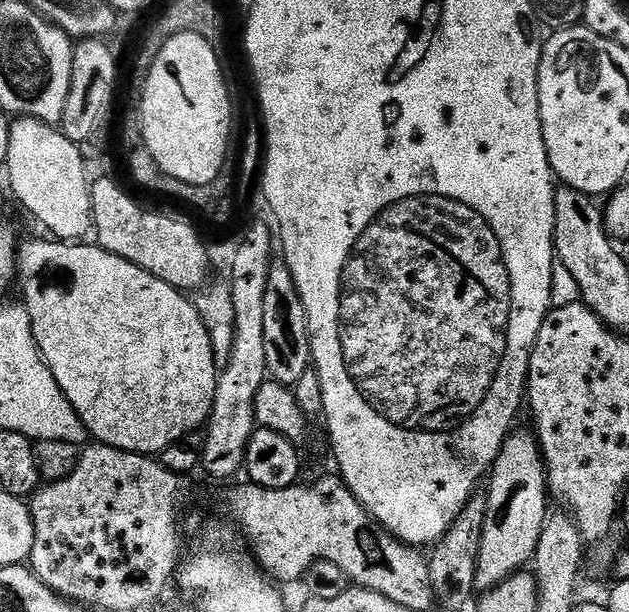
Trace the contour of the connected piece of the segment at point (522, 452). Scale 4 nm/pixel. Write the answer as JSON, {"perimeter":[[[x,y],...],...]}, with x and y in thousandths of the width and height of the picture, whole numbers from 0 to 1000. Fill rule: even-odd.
{"perimeter":[[[819,704],[803,717],[781,761],[779,786],[781,801],[771,806],[774,833],[757,920],[755,961],[762,966],[790,959],[803,946],[827,935],[836,925],[831,923],[836,917],[839,922],[849,912],[863,856],[870,851],[870,761],[863,758],[863,739],[857,735],[857,716],[849,706]]]}

